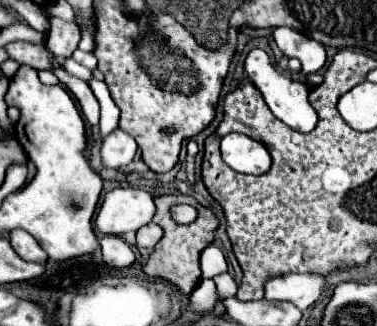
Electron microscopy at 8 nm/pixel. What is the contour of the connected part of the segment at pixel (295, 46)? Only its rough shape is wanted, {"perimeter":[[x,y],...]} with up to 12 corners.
{"perimeter":[[290,27],[272,37],[286,57],[300,59],[302,73],[326,65],[326,47]]}

